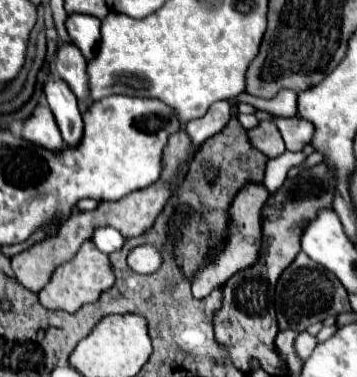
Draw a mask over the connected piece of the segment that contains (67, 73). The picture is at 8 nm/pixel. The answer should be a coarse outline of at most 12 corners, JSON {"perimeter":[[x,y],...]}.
{"perimeter":[[58,43],[54,67],[88,105],[86,59],[76,45]]}

